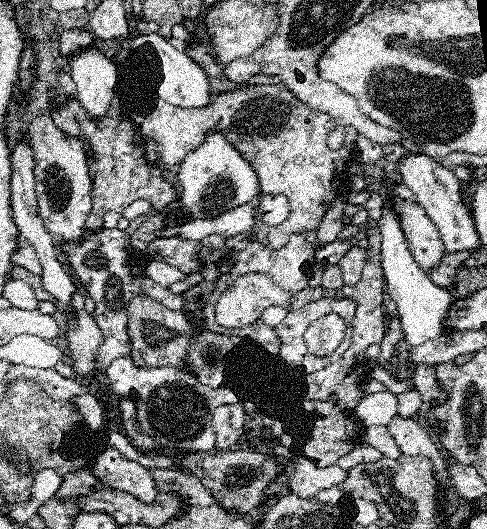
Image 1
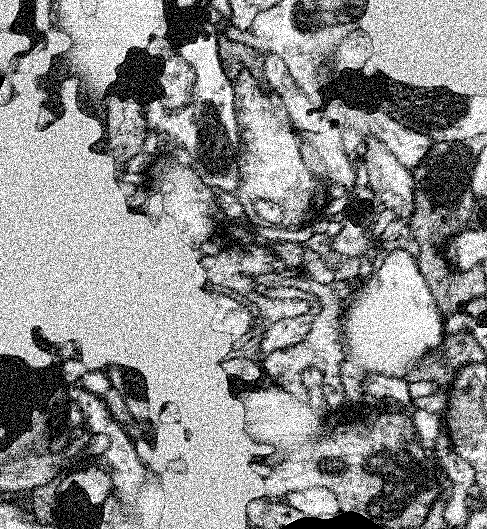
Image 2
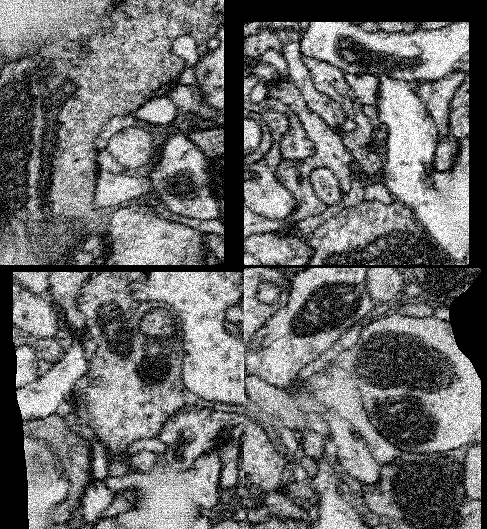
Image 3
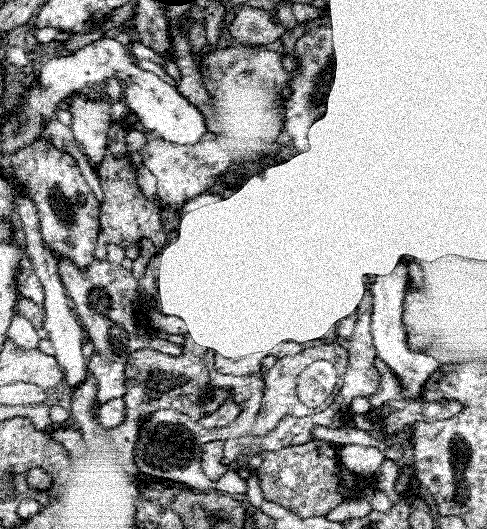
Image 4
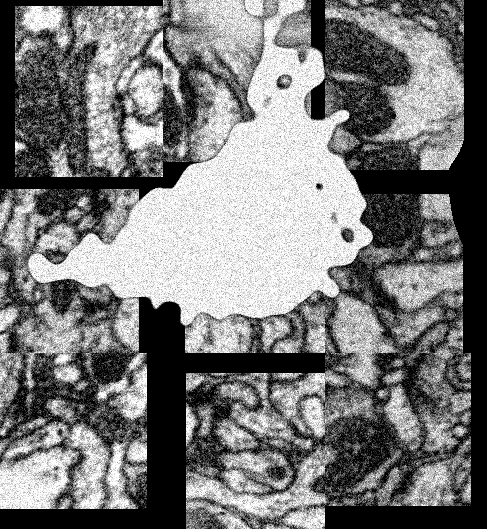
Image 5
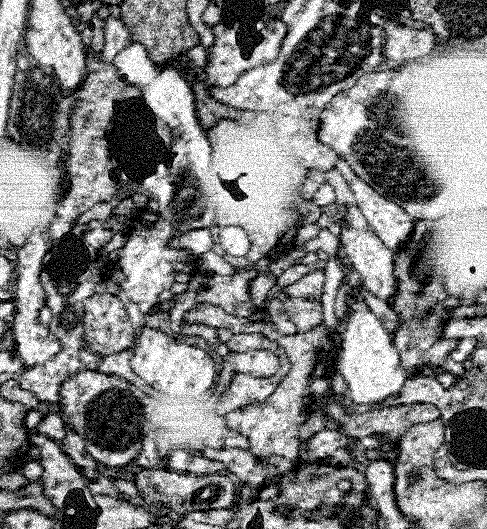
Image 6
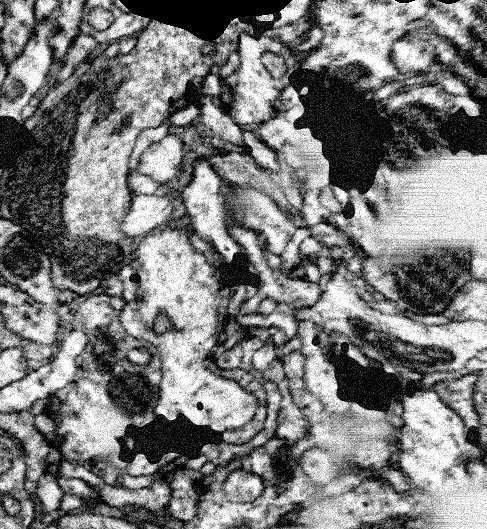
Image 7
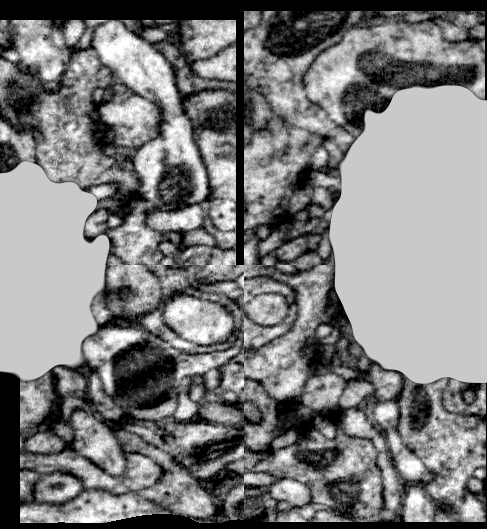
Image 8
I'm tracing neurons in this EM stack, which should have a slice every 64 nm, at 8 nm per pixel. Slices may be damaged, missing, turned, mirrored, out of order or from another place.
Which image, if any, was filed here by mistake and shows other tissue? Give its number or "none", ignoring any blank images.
none

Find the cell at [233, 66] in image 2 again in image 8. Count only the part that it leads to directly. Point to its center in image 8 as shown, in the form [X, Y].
[188, 83]

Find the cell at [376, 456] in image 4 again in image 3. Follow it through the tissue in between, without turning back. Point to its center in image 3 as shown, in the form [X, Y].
[410, 154]

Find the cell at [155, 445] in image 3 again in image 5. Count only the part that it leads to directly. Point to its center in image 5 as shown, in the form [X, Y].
[65, 358]

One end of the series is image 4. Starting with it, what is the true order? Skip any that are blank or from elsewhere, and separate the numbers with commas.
4, 1, 8, 6, 2, 5, 3, 7

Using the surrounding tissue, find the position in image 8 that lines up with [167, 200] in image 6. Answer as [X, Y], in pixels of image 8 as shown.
[156, 178]

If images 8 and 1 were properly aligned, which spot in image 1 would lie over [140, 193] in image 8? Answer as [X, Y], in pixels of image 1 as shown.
[183, 201]

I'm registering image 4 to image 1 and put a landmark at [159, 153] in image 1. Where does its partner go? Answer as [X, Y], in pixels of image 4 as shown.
[156, 187]

